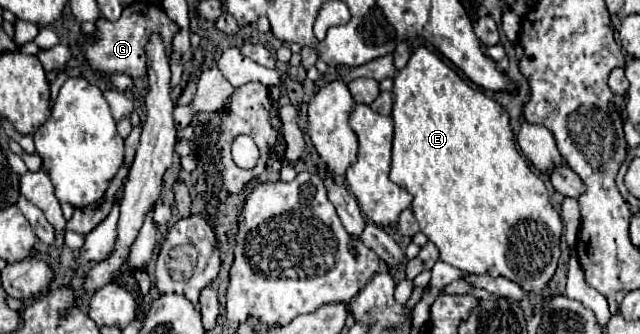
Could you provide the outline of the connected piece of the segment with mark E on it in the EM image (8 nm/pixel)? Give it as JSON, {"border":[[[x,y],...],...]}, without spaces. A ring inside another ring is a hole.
{"border":[[[419,46],[407,66],[403,70],[397,72],[395,76],[395,86],[393,86],[393,96],[395,96],[395,106],[391,112],[391,118],[395,122],[395,138],[393,138],[393,162],[391,162],[391,180],[395,184],[399,184],[403,190],[407,190],[409,194],[413,194],[413,204],[411,210],[419,222],[421,232],[427,236],[429,242],[433,242],[439,250],[439,260],[447,262],[463,272],[469,274],[491,274],[493,278],[503,276],[519,286],[523,286],[525,292],[531,292],[535,296],[543,296],[543,292],[547,290],[557,264],[559,264],[559,240],[561,240],[561,232],[563,232],[563,222],[561,216],[555,212],[555,208],[549,202],[549,194],[547,188],[543,184],[543,180],[539,176],[535,176],[525,160],[525,156],[517,150],[515,142],[513,142],[513,130],[509,126],[509,114],[503,110],[503,106],[489,94],[485,94],[483,90],[477,90],[473,86],[469,86],[453,68],[449,68],[437,54],[433,54],[431,50],[427,50],[425,46]]]}

